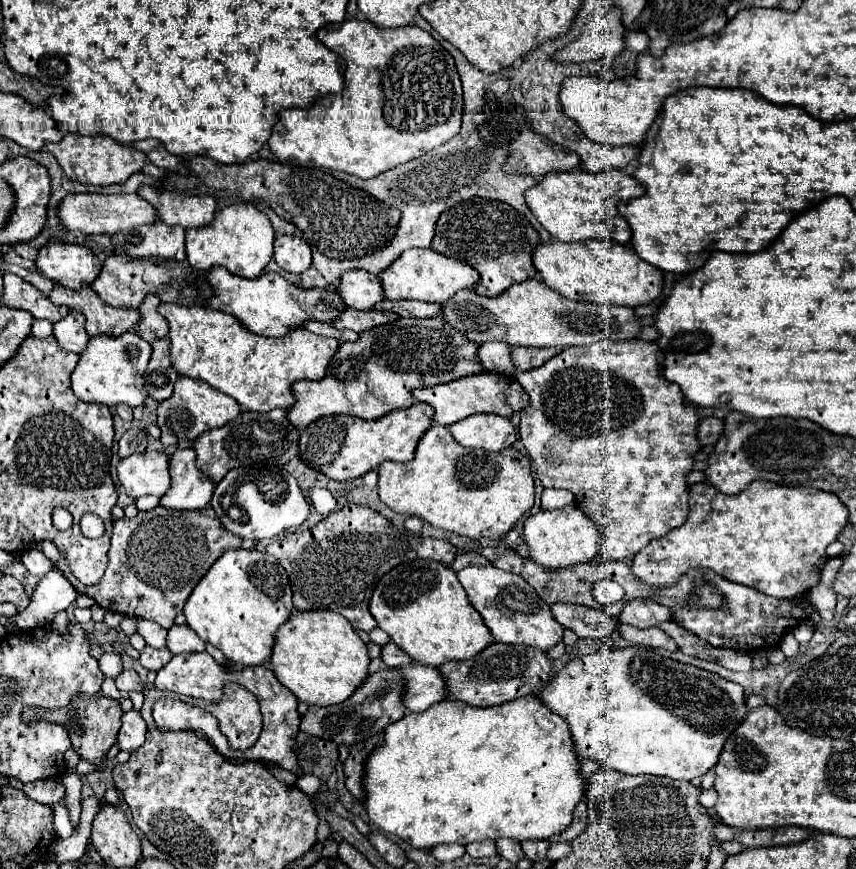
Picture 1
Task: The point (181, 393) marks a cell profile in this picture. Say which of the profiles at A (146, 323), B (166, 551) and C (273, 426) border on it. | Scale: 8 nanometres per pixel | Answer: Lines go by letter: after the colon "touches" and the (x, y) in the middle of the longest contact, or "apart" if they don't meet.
A: apart
B: apart
C: touches (219, 427)

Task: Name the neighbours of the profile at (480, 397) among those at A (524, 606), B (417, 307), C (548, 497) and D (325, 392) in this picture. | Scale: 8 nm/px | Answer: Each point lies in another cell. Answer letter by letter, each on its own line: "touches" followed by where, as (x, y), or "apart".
A: apart
B: apart
C: apart
D: touches (443, 383)

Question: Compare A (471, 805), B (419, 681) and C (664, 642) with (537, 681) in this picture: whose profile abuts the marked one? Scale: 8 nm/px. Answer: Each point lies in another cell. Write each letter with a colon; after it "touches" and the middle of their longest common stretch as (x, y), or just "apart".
A: touches (490, 706)
B: touches (443, 682)
C: apart

